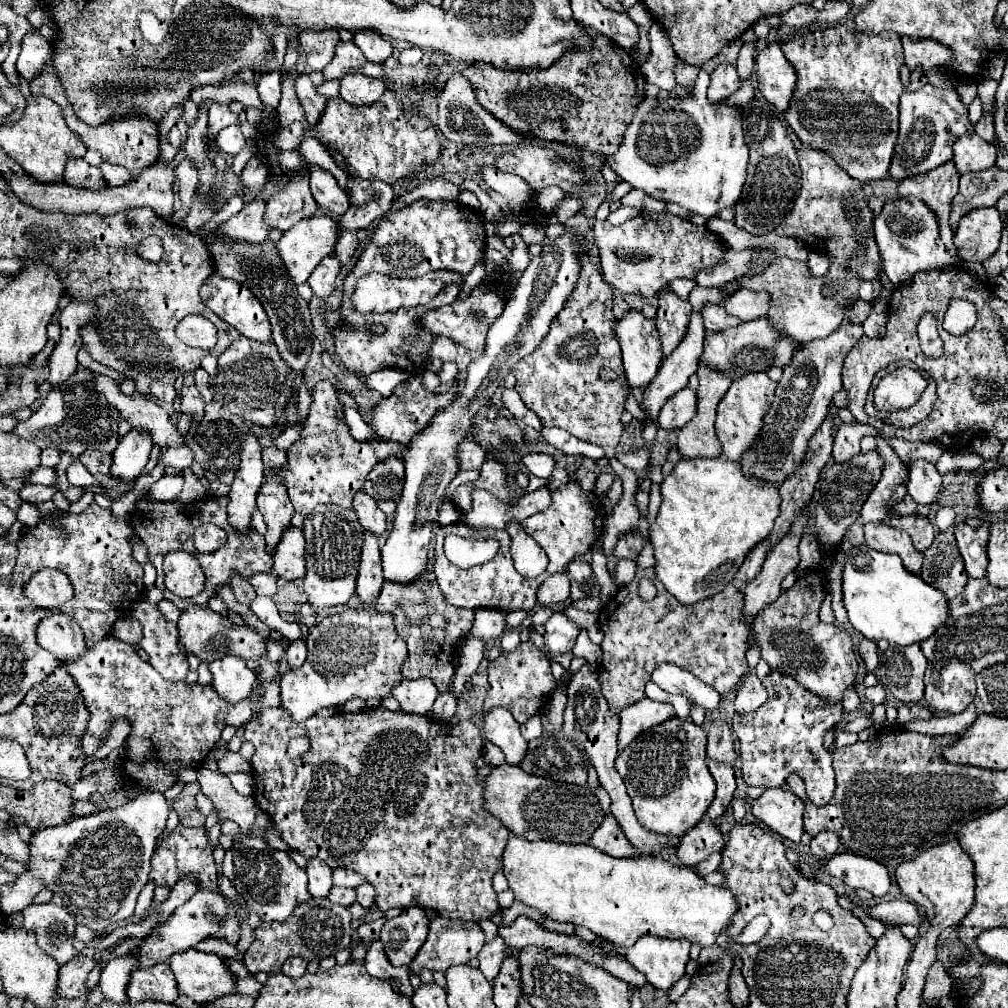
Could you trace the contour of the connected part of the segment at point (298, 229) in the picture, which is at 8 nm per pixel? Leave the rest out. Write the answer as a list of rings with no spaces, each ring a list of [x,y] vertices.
[[[316,215],[316,217],[310,217],[310,219],[302,219],[302,223],[296,223],[290,231],[286,231],[282,235],[282,239],[276,243],[276,249],[282,257],[282,261],[286,263],[288,267],[288,273],[290,277],[294,279],[296,285],[300,283],[306,283],[310,273],[314,271],[314,267],[324,259],[324,257],[330,257],[334,255],[334,245],[336,245],[336,239],[338,239],[338,223],[336,219],[328,217],[328,215]]]

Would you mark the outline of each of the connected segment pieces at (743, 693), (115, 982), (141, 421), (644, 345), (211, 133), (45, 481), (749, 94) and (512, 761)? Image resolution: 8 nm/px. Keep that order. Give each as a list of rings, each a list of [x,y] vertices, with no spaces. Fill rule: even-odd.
[[[748,673],[742,677],[742,683],[738,685],[736,689],[736,699],[734,699],[734,705],[736,705],[736,711],[738,713],[750,713],[750,711],[756,711],[758,707],[762,707],[766,703],[768,695],[766,695],[766,689],[764,685],[760,683],[760,679],[756,677],[756,673]]]
[[[132,953],[124,957],[112,957],[100,975],[100,989],[104,997],[114,999],[114,1003],[130,1003],[126,999],[126,983],[130,981],[134,969],[136,957],[132,957]]]
[[[98,375],[94,385],[96,385],[96,391],[102,393],[120,411],[122,419],[126,419],[132,427],[148,429],[156,445],[160,447],[182,445],[184,439],[178,435],[176,425],[170,423],[170,415],[156,401],[146,397],[126,397],[118,389],[118,385],[104,375]]]
[[[628,309],[622,319],[614,323],[614,333],[622,349],[622,365],[630,387],[642,387],[654,379],[662,363],[662,347],[654,319],[646,319],[640,309]]]
[[[212,105],[210,115],[208,115],[208,131],[206,131],[206,141],[208,145],[214,141],[214,137],[230,125],[238,123],[238,115],[234,115],[228,105]]]
[[[36,467],[36,469],[30,471],[30,475],[26,477],[26,485],[52,485],[54,479],[56,479],[54,469]]]
[[[742,83],[742,87],[732,97],[724,99],[724,103],[726,105],[738,105],[738,103],[740,105],[746,105],[746,103],[752,101],[752,97],[754,97],[754,87],[750,83]]]
[[[496,707],[496,711],[490,711],[490,715],[484,715],[484,737],[500,747],[508,765],[520,765],[526,755],[528,743],[520,735],[520,725],[504,707]]]

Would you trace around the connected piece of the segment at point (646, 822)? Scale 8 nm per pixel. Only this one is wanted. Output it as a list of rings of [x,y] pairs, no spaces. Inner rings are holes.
[[[668,719],[652,731],[638,735],[614,761],[622,775],[634,813],[648,831],[682,837],[698,825],[714,799],[714,779],[706,765],[706,731],[688,719]]]

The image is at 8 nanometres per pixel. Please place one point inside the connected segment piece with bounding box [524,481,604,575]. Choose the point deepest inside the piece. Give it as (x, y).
(572, 524)

